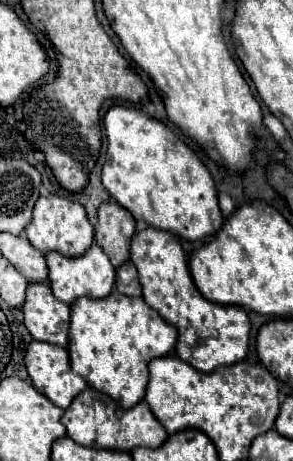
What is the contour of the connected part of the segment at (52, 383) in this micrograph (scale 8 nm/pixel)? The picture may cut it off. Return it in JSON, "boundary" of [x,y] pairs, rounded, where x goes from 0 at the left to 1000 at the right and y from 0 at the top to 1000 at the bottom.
{"boundary":[[[106,740],[85,766],[85,792],[113,839],[208,887],[229,887],[297,839],[297,831],[242,805],[229,753]]]}

